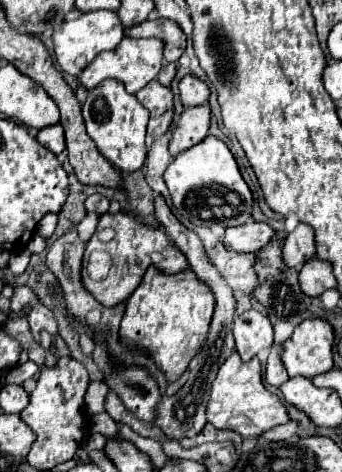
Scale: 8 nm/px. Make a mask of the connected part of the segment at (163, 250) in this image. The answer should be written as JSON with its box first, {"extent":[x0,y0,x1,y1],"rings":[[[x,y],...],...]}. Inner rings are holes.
{"extent":[82,211,188,307],"rings":[[[118,211],[118,213],[104,213],[100,217],[100,223],[98,223],[98,229],[96,233],[92,235],[92,239],[88,241],[86,245],[86,253],[84,253],[84,267],[88,265],[88,255],[92,251],[108,251],[112,255],[112,269],[108,273],[108,277],[104,277],[102,281],[94,281],[88,277],[88,273],[82,273],[82,281],[84,281],[84,287],[106,307],[114,307],[118,303],[124,302],[130,296],[130,293],[138,287],[138,283],[142,281],[142,275],[146,273],[146,269],[152,265],[156,265],[158,269],[166,271],[166,273],[178,273],[178,271],[184,271],[188,267],[188,261],[186,257],[182,255],[182,251],[176,247],[176,245],[170,245],[166,233],[162,229],[152,229],[150,225],[146,223],[140,223],[134,215],[128,215],[126,211]],[[102,229],[114,229],[114,239],[104,243],[98,239],[98,233]]]}

